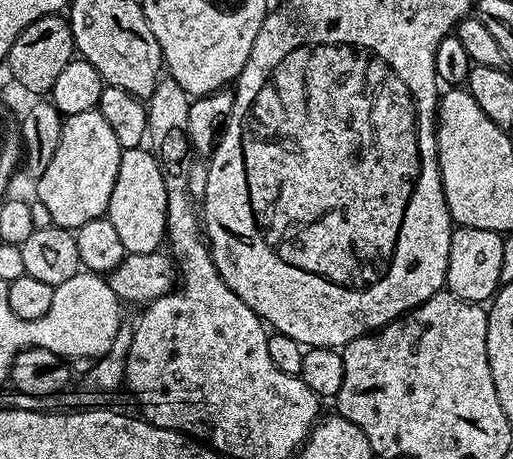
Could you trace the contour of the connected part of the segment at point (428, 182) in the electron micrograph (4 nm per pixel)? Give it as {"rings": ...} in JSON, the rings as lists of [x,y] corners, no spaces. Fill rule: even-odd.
{"rings":[[[418,115],[417,118],[417,154],[421,157],[419,174],[411,194],[411,202],[407,202],[407,210],[403,214],[403,226],[399,226],[399,238],[393,251],[393,261],[379,282],[370,284],[368,288],[342,290],[325,281],[322,276],[311,276],[307,270],[292,268],[287,262],[278,260],[261,239],[261,232],[255,226],[251,202],[245,191],[245,163],[243,162],[243,146],[237,132],[222,132],[217,141],[213,155],[208,157],[207,190],[203,199],[203,231],[213,255],[215,266],[223,278],[223,282],[273,332],[282,332],[287,338],[295,338],[303,346],[311,348],[344,349],[355,338],[376,332],[385,327],[398,316],[418,308],[427,302],[436,292],[446,287],[447,262],[451,254],[451,238],[455,227],[447,198],[443,194],[441,171],[437,161],[437,118],[436,115]]]}

